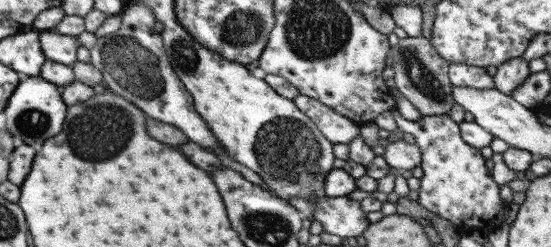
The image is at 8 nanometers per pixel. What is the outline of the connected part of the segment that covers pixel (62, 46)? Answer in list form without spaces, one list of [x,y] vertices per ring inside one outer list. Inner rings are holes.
[[[52,29],[44,30],[39,33],[39,42],[47,59],[67,66],[77,61],[76,51],[81,46],[77,36],[62,35]]]

